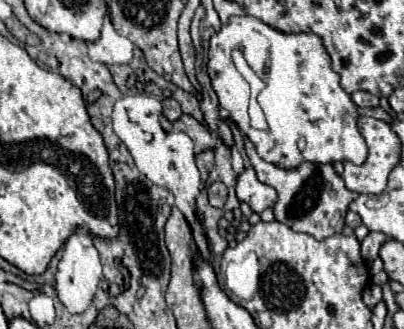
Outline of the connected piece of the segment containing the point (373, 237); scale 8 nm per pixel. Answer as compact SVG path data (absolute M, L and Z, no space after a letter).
M370 232L364 240L362 240L362 256L364 260L370 264L376 256L378 256L378 250L380 246L388 240L388 236L384 236L382 232Z

